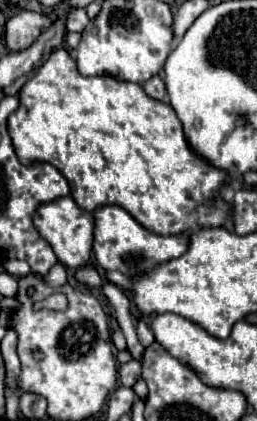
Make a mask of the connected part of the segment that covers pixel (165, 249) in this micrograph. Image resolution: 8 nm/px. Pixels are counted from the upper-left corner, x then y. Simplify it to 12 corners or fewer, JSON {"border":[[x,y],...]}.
{"border":[[121,206],[93,212],[93,252],[125,276],[187,252],[157,236]]}

